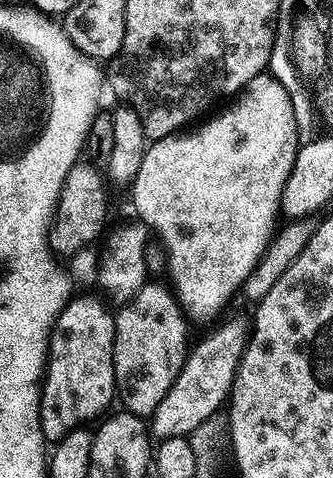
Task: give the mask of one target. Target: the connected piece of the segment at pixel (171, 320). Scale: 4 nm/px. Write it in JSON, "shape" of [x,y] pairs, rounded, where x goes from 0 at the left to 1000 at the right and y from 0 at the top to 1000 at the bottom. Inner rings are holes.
{"shape":[[[441,586],[393,626],[354,642],[345,657],[339,778],[354,839],[369,839],[366,856],[390,866],[450,870],[492,835],[568,738],[559,672],[565,667],[526,621],[523,605],[459,586]]]}

